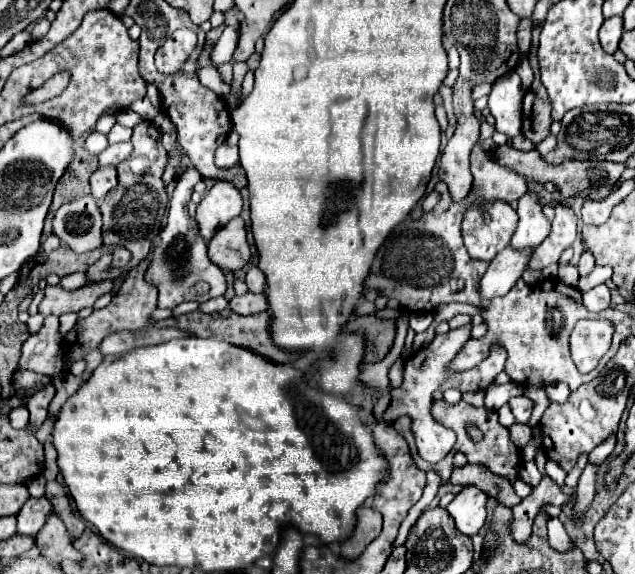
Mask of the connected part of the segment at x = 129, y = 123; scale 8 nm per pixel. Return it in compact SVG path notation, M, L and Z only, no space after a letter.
M124 109L120 115L118 115L118 123L120 125L126 125L126 127L136 127L136 125L140 125L144 119L138 115L138 113L134 113L134 111L130 111L130 109Z

